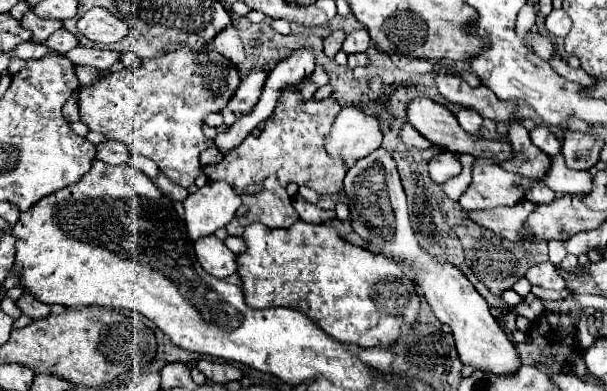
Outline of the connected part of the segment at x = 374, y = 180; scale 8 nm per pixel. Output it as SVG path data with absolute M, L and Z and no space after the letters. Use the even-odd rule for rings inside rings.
M378 148L350 166L344 178L344 194L348 198L352 230L370 244L372 252L394 258L412 274L436 318L452 328L460 360L494 374L512 374L520 364L518 352L496 318L490 314L490 306L486 304L486 300L474 290L470 280L454 264L426 252L420 246L410 224L406 194L402 190L392 156L384 148Z

